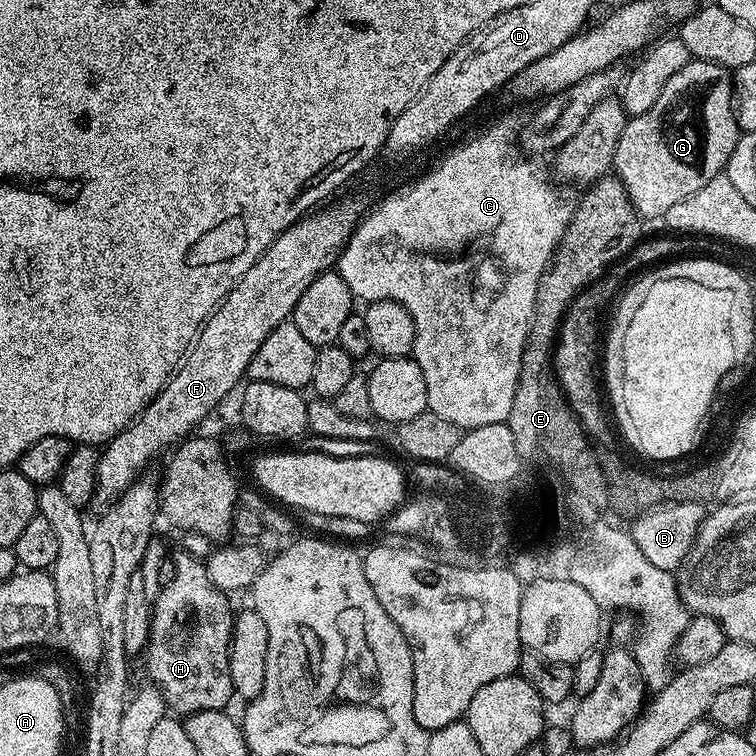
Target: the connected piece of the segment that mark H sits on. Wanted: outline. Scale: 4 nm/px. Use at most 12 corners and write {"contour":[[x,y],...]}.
{"contour":[[177,551],[152,603],[148,676],[173,713],[233,699],[234,607]]}

